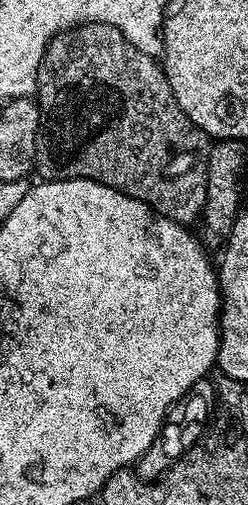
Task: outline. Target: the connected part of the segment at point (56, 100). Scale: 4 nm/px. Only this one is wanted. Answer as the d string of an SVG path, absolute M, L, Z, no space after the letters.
M85 23L67 33L57 35L44 51L44 57L36 74L36 86L40 114L43 118L40 120L40 134L36 136L35 166L38 171L44 174L41 176L45 180L89 179L95 183L112 187L115 191L120 191L132 199L142 201L157 215L162 215L165 219L173 219L176 223L192 225L195 219L197 222L201 218L207 201L210 136L202 129L198 129L198 125L194 125L194 121L190 121L190 117L186 117L186 113L182 113L182 109L170 89L170 81L164 76L163 66L153 56L138 50L118 28L112 27L108 23Z

